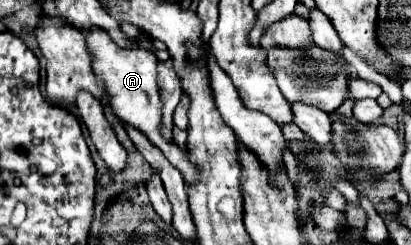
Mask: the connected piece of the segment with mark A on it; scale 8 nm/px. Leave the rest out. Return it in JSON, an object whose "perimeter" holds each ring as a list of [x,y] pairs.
{"perimeter":[[[92,27],[88,29],[88,37],[86,37],[86,45],[88,51],[92,55],[92,67],[98,79],[104,81],[106,87],[106,95],[108,95],[108,103],[112,107],[112,111],[120,117],[120,121],[134,125],[136,129],[140,129],[164,155],[166,159],[180,169],[180,173],[184,175],[186,183],[192,183],[198,177],[198,169],[196,165],[190,165],[188,161],[188,151],[180,149],[178,145],[166,141],[160,133],[160,117],[162,117],[162,107],[160,107],[160,93],[158,93],[158,85],[156,85],[156,65],[158,59],[152,51],[142,49],[140,45],[132,45],[132,49],[120,49],[110,37],[108,33],[104,33],[104,29]]]}

